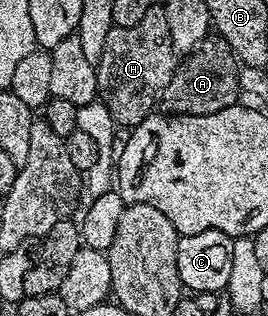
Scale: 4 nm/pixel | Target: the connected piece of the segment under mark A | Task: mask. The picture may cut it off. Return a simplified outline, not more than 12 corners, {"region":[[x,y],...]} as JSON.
{"region":[[209,34],[160,90],[165,115],[237,106],[240,68]]}

